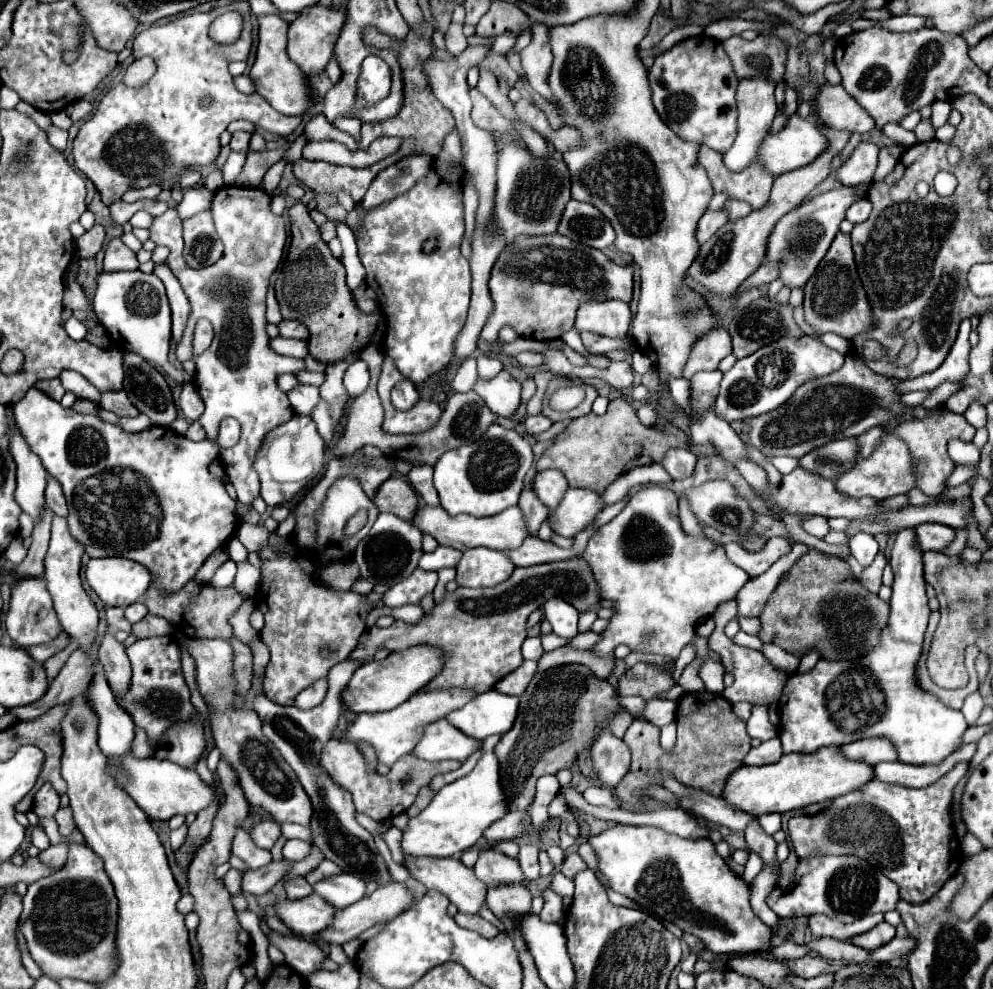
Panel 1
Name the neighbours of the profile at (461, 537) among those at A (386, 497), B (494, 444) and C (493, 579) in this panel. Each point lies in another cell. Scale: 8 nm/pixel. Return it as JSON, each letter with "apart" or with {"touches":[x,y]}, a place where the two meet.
{"A":{"touches":[415,513]},"B":{"touches":[472,514]},"C":{"touches":[485,546]}}

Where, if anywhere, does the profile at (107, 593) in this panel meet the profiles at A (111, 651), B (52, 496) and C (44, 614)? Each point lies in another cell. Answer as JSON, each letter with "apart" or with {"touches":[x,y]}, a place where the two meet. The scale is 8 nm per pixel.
{"A":"apart","B":"apart","C":"apart"}

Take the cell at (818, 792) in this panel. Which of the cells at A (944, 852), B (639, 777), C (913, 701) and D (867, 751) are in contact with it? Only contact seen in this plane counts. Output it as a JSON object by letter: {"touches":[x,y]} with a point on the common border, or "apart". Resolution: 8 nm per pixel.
{"A":{"touches":[852,790]},"B":{"touches":[728,778]},"C":{"touches":[812,752]},"D":{"touches":[854,760]}}

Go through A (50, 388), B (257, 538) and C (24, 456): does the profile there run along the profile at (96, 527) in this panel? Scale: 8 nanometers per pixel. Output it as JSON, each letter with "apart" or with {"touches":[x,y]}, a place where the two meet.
{"A":{"touches":[46,394]},"B":{"touches":[238,527]},"C":{"touches":[32,450]}}

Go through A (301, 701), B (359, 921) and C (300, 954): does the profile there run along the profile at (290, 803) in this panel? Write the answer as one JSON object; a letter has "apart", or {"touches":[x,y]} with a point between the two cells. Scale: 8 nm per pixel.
{"A":"apart","B":"apart","C":"apart"}

